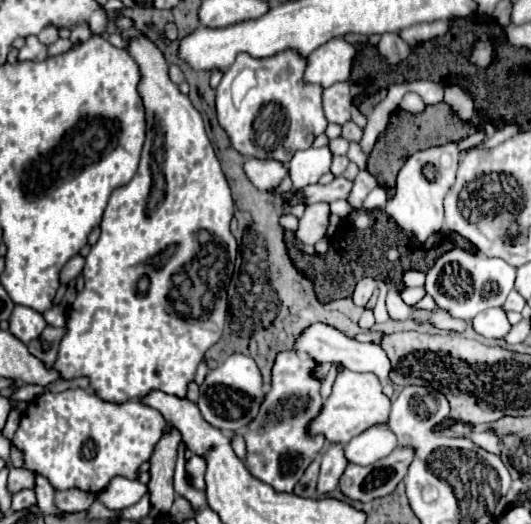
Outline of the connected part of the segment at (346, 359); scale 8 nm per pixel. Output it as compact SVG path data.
M314 323L306 327L298 339L296 339L296 351L304 351L312 355L318 363L342 363L350 371L368 371L380 377L380 381L388 381L388 371L390 371L390 361L386 353L380 349L380 345L374 343L358 343L356 339L344 335L336 327L328 323Z

